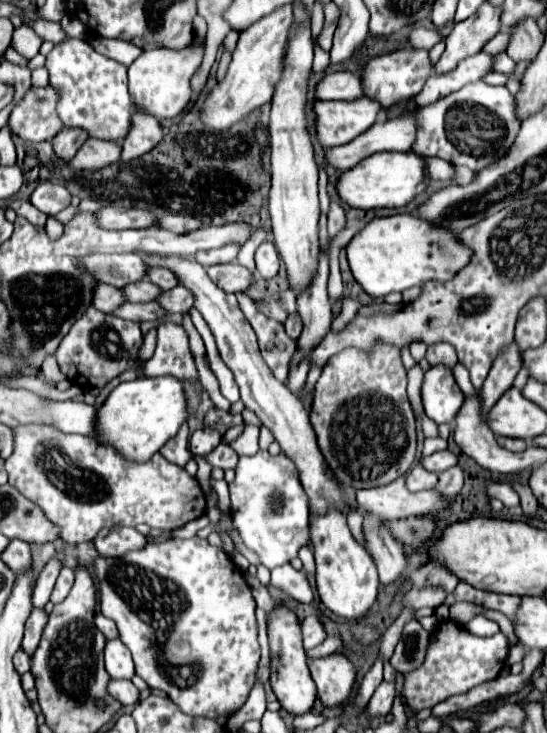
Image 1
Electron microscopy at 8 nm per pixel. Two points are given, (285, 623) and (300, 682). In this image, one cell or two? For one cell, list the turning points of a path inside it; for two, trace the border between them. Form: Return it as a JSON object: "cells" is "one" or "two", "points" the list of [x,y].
{"cells":"one","points":[[285,653]]}

